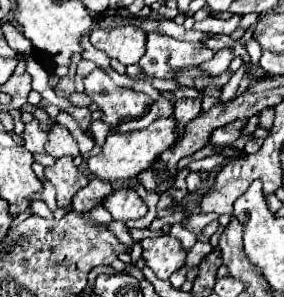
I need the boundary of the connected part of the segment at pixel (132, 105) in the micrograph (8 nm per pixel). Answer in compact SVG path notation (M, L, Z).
M95 68L89 76L85 76L83 84L85 94L103 112L101 120L113 128L127 118L141 118L145 110L153 104L153 98L143 92L115 86L113 80L101 68Z

